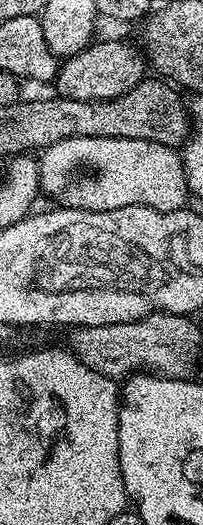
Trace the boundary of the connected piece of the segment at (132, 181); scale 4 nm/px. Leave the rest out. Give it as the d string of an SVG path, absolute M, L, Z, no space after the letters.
M72 137L65 139L54 145L50 145L48 149L40 154L39 164L41 166L41 193L44 196L58 197L62 206L70 209L118 209L119 207L131 207L132 205L142 205L148 209L155 211L175 211L182 208L184 197L187 197L187 186L185 183L185 168L181 165L181 154L174 146L164 145L163 143L151 143L147 139L119 139L111 137L99 139L98 137Z

